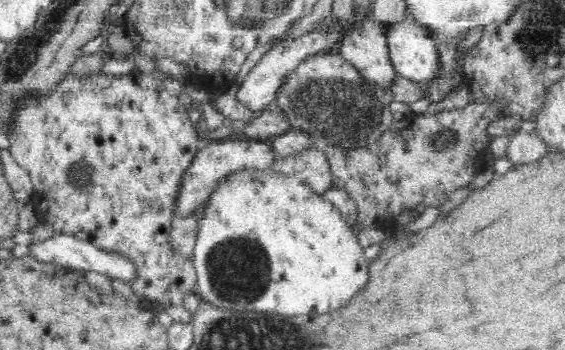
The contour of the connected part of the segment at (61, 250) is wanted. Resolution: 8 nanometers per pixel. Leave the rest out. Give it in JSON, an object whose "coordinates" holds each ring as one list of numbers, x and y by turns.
{"coordinates":[[56,233,51,238,47,238,47,240,39,241,35,238,29,244,29,252,39,261,55,263,71,270,95,271,108,276,110,279,117,278,117,280,123,280,123,282,127,282,134,275,132,262,123,258,120,254,103,252,92,243,79,240,71,235]]}

